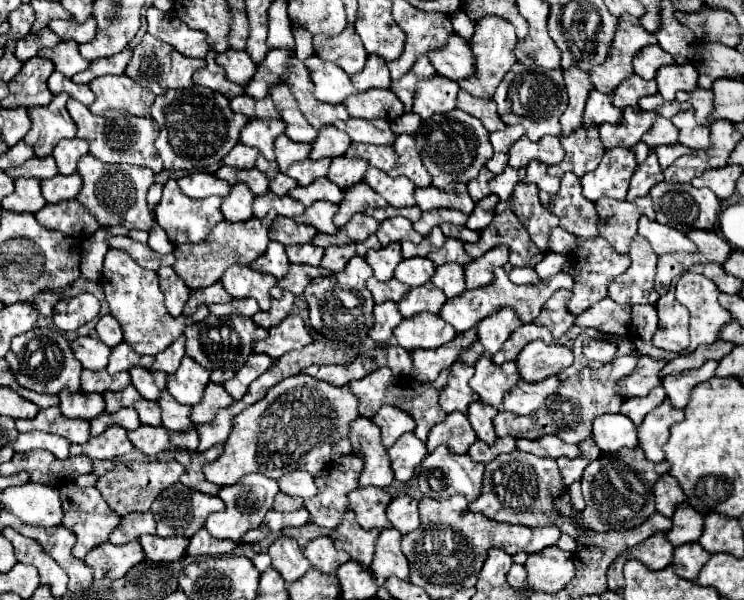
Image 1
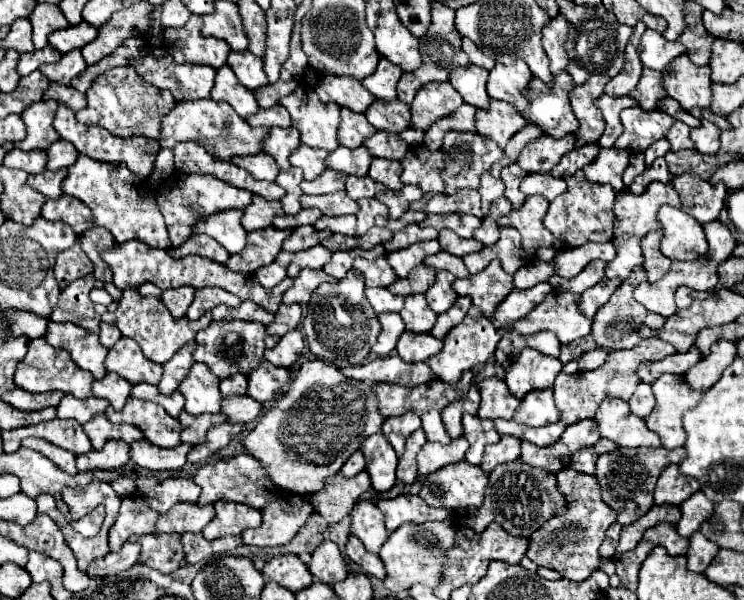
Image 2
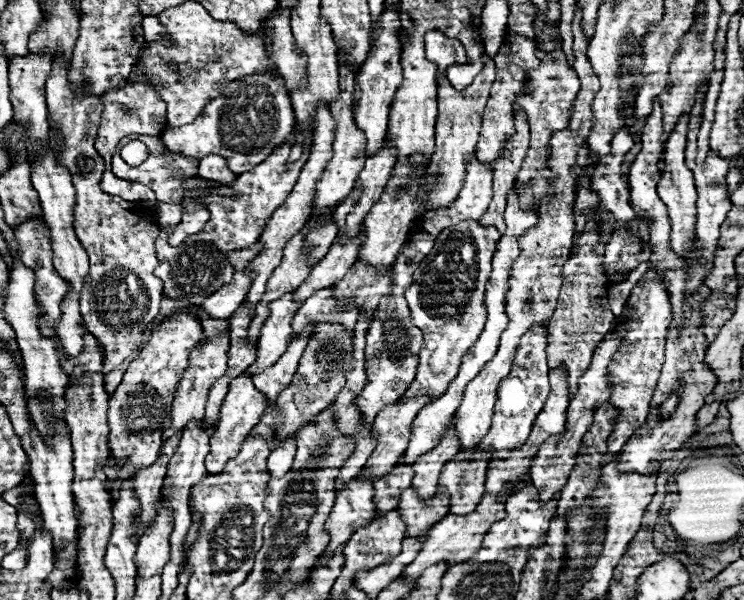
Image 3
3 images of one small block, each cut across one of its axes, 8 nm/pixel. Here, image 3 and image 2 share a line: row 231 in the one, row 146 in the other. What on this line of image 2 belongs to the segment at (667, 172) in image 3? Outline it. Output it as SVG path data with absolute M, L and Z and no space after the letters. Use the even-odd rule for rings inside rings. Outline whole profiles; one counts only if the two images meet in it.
M676 120L676 124L668 130L666 140L672 144L672 152L694 148L694 144L692 144L692 140L690 140L690 128L688 128L686 124L678 122L678 120Z

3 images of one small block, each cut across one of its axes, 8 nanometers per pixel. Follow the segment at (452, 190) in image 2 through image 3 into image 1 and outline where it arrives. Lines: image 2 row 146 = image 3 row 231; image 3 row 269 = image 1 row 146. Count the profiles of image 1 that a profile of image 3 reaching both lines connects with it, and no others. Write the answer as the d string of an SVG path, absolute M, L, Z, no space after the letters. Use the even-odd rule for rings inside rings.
M458 108L454 112L434 114L430 120L422 122L416 134L416 144L418 144L418 154L432 176L432 184L436 188L446 188L452 182L468 184L468 180L476 178L480 168L492 156L492 146L488 136L490 132L480 124L480 120L468 116L468 112L462 112Z

